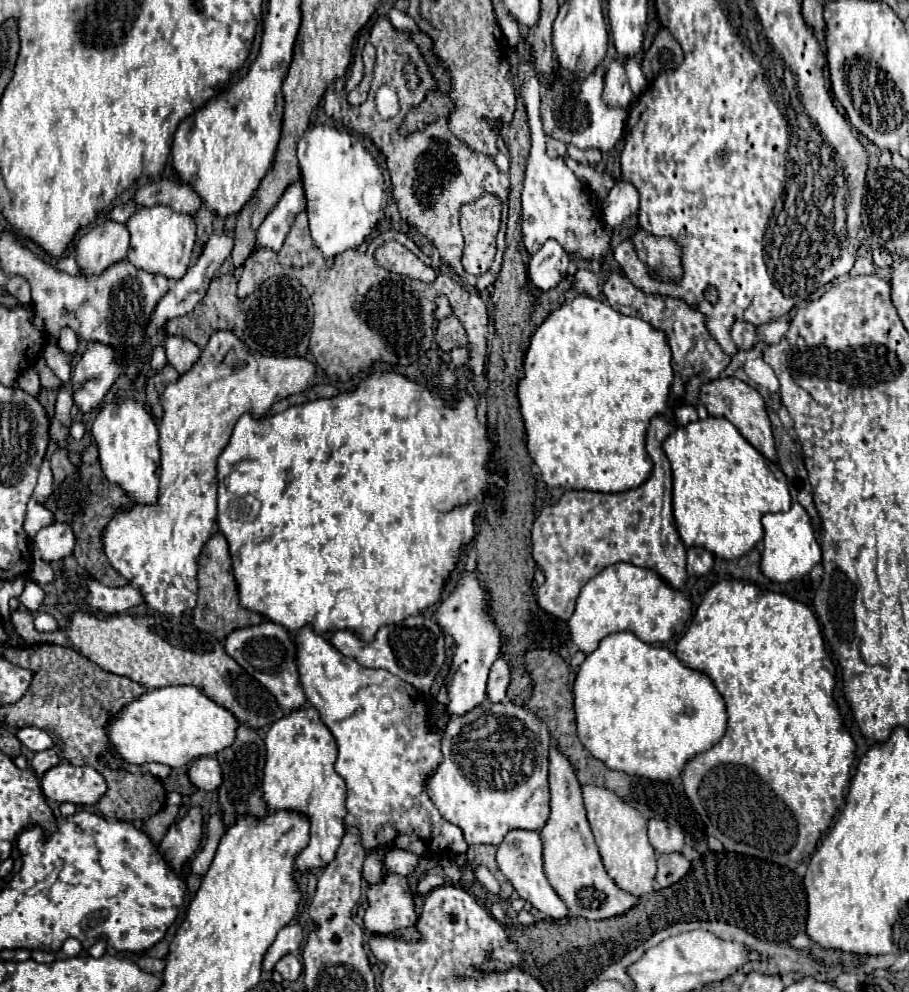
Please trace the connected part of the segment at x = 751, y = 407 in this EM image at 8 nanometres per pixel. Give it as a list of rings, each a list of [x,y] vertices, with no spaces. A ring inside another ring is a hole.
[[[722,378],[722,380],[714,380],[708,382],[700,388],[700,404],[708,410],[710,416],[722,416],[726,420],[730,420],[732,424],[736,424],[736,428],[740,430],[740,434],[770,462],[776,462],[776,450],[774,450],[774,438],[772,438],[772,430],[770,430],[770,420],[764,408],[764,400],[762,396],[750,388],[748,384],[740,382],[738,378]]]

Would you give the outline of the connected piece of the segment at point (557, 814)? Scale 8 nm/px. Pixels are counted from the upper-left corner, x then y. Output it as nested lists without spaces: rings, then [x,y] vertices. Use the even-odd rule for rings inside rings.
[[[552,742],[548,760],[550,760],[548,780],[550,780],[550,808],[552,810],[550,810],[550,820],[540,832],[542,844],[544,844],[546,878],[574,916],[582,916],[588,920],[604,920],[604,918],[620,916],[628,912],[630,908],[634,908],[640,902],[640,898],[618,888],[616,882],[608,876],[586,820],[580,782],[568,758],[560,752],[558,742]]]

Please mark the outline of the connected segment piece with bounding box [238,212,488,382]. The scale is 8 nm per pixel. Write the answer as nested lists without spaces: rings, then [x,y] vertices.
[[[300,212],[292,226],[294,228],[288,232],[280,254],[276,254],[274,250],[254,250],[250,254],[250,258],[242,268],[242,276],[238,280],[238,298],[244,300],[246,296],[250,296],[270,276],[284,274],[286,272],[284,266],[300,268],[296,278],[310,292],[310,298],[314,302],[310,352],[328,378],[348,382],[350,378],[368,370],[376,362],[390,364],[396,370],[416,364],[418,358],[424,356],[432,346],[434,322],[436,322],[434,318],[436,298],[440,294],[448,298],[452,310],[456,312],[466,330],[470,344],[468,362],[470,368],[476,374],[482,372],[484,358],[486,358],[486,336],[488,336],[488,312],[482,298],[476,294],[472,302],[470,292],[442,272],[438,272],[438,278],[434,282],[426,284],[422,280],[414,280],[402,274],[392,274],[388,270],[382,270],[376,264],[374,260],[376,246],[382,246],[386,240],[410,244],[408,236],[396,230],[378,234],[366,246],[364,254],[360,254],[358,250],[346,250],[344,254],[338,254],[334,258],[334,264],[328,268],[323,254],[312,244],[306,212]]]

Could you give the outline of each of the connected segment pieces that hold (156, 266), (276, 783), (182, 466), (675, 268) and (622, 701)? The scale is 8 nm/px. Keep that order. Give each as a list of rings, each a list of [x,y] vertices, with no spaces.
[[[152,206],[140,208],[128,222],[130,230],[130,248],[128,260],[150,274],[162,274],[170,280],[180,280],[190,264],[194,242],[196,242],[196,224],[194,218],[188,214],[180,214],[170,206]]]
[[[300,708],[292,714],[284,716],[284,720],[278,720],[268,730],[266,738],[266,766],[264,766],[264,780],[262,780],[262,800],[266,804],[268,814],[276,814],[280,810],[288,810],[294,814],[302,814],[306,822],[310,824],[310,842],[308,846],[296,856],[294,860],[294,874],[302,876],[316,868],[326,868],[338,854],[338,848],[342,844],[342,836],[346,832],[344,816],[346,816],[346,784],[336,774],[334,762],[336,762],[336,742],[326,724],[320,720],[320,714],[312,708]]]
[[[216,332],[210,342],[206,344],[206,348],[202,350],[198,362],[178,378],[178,382],[174,384],[168,384],[164,394],[162,394],[162,418],[158,420],[158,432],[160,432],[160,440],[158,440],[158,446],[160,446],[160,490],[158,490],[158,500],[154,504],[138,504],[134,502],[132,508],[128,510],[118,510],[112,520],[106,524],[104,528],[104,534],[102,534],[102,544],[104,544],[104,554],[108,558],[108,562],[112,564],[112,568],[128,580],[130,586],[134,586],[142,598],[144,598],[144,604],[158,610],[158,612],[166,612],[166,614],[172,614],[174,618],[182,618],[182,614],[186,610],[192,610],[196,606],[196,600],[198,600],[198,582],[196,582],[196,574],[198,574],[198,558],[200,558],[200,552],[206,544],[206,540],[212,536],[214,532],[214,524],[216,524],[216,458],[220,456],[220,452],[226,448],[228,440],[230,440],[230,434],[232,434],[232,428],[236,424],[236,420],[244,414],[244,412],[254,412],[256,416],[264,416],[272,404],[276,404],[278,400],[284,400],[292,394],[298,394],[298,392],[304,392],[314,380],[314,366],[304,358],[274,358],[274,356],[256,356],[252,354],[246,344],[236,338],[232,332]]]
[[[632,228],[628,238],[634,244],[638,258],[652,270],[652,278],[658,282],[678,284],[684,276],[682,248],[670,236],[652,236],[642,228]]]
[[[632,632],[606,636],[582,662],[572,692],[578,738],[610,770],[670,780],[680,776],[688,756],[712,748],[724,736],[724,700],[712,680],[680,664],[670,650],[644,644]]]

